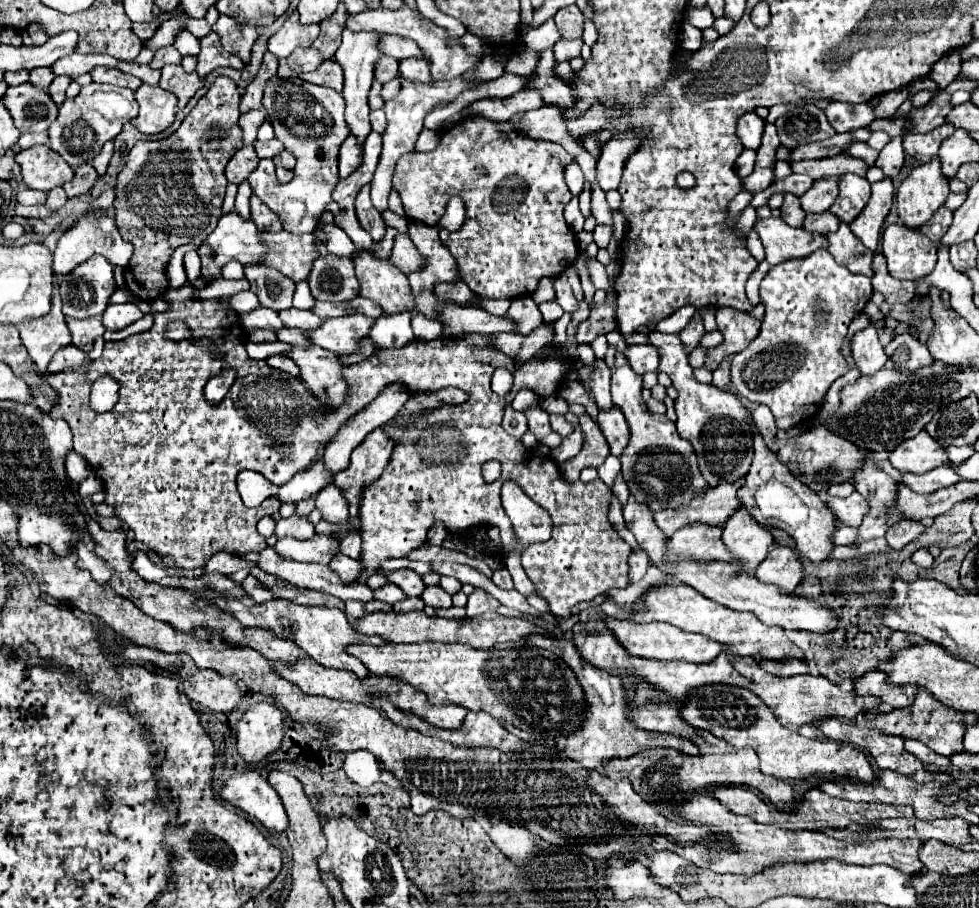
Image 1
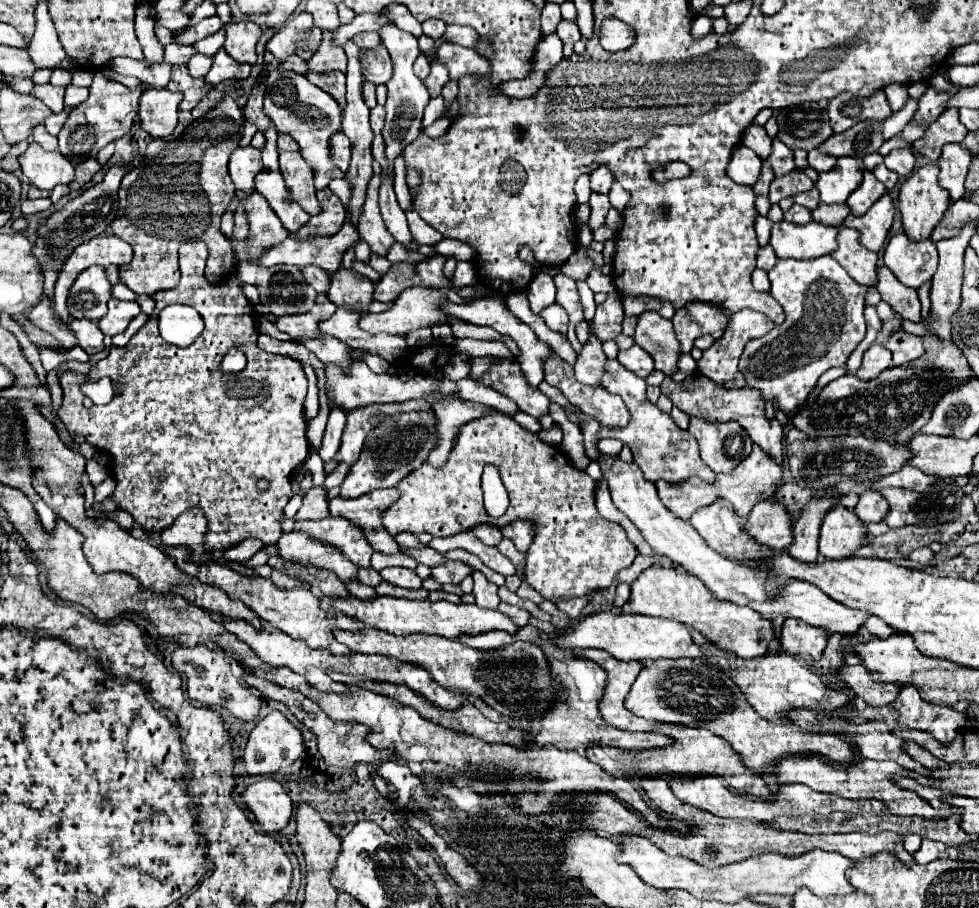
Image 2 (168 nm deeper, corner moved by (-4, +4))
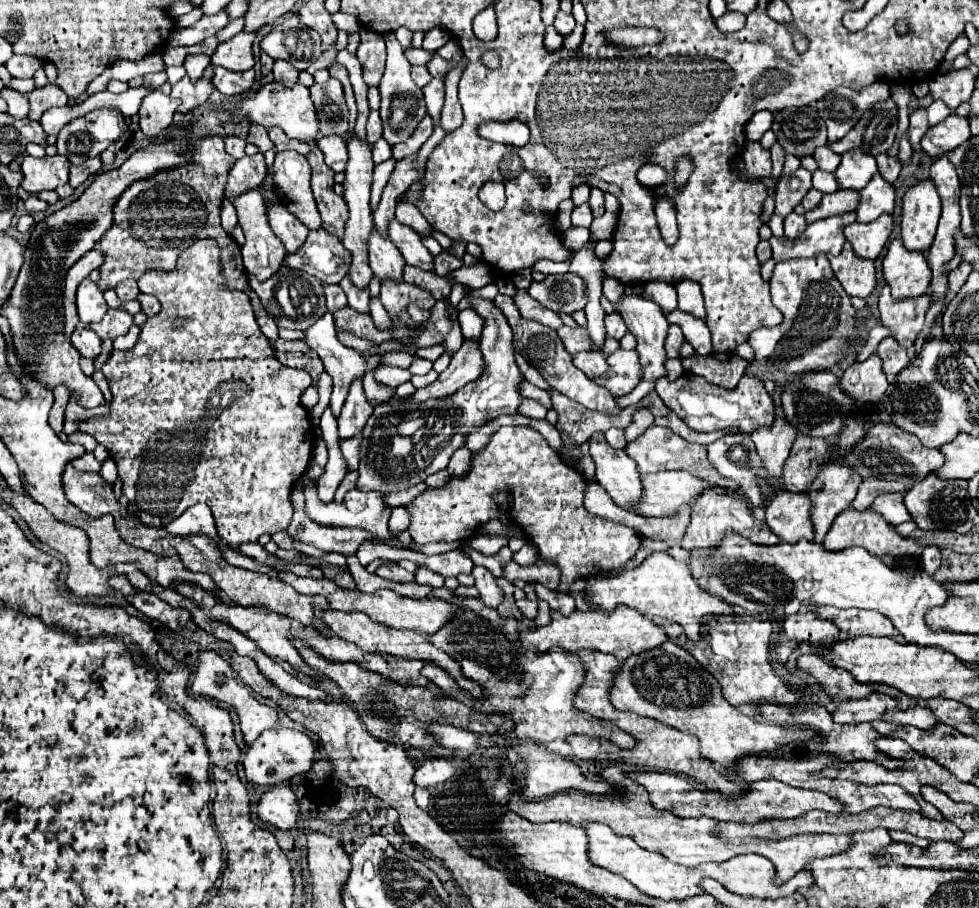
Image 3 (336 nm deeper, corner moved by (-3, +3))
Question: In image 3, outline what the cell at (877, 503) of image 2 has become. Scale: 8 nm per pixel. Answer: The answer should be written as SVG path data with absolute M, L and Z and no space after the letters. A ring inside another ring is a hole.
M883 493L883 495L879 495L873 501L873 505L869 507L869 511L881 513L883 519L889 525L899 525L899 523L911 521L911 517L909 517L909 513L903 505L903 493Z

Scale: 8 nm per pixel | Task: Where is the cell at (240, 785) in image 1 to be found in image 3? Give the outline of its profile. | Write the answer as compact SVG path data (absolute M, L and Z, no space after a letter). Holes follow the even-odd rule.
M277 785L263 793L257 805L257 815L263 823L275 825L277 829L291 829L299 817L297 797L289 787Z

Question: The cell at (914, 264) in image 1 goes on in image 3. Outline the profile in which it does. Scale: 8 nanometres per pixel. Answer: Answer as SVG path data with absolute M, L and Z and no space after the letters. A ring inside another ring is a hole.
M893 239L883 259L883 277L895 299L907 299L927 293L931 269L921 251L909 251L901 239Z

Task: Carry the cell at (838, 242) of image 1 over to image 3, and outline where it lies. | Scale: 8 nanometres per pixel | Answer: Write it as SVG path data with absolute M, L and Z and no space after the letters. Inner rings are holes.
M851 243L843 245L837 257L829 257L831 267L843 289L851 297L867 297L875 289L875 263L871 259L859 259Z

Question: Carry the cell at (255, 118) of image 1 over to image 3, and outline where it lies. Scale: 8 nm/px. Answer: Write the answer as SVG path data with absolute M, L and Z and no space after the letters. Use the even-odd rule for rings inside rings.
M229 135L225 137L225 149L229 155L233 155L235 159L241 159L245 155L245 139L237 137L237 135Z

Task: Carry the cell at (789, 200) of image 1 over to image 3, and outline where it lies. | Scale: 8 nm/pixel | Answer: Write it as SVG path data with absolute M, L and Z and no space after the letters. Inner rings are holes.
M789 213L785 217L785 237L787 239L795 239L799 237L807 227L807 221L803 215L797 215L797 213Z

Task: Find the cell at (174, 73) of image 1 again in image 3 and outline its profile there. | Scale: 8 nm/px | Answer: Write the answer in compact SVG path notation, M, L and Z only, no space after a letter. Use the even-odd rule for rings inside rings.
M183 77L179 83L173 85L171 97L179 97L183 101L179 111L189 113L191 109L203 105L213 91L215 91L215 87L207 77L201 77L197 83L191 83L189 77Z

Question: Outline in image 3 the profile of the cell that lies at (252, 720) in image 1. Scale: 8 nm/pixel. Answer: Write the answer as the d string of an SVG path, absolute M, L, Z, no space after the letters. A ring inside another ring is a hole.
M289 727L267 729L263 731L263 735L259 735L259 739L255 739L255 743L249 745L249 751L243 761L245 777L247 781L259 783L259 785L281 783L295 775L307 773L313 765L313 755L315 755L315 745L303 731L289 729Z

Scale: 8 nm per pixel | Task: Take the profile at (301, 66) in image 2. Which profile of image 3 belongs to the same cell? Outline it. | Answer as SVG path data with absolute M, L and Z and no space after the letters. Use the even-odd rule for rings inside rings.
M279 59L273 65L273 77L275 77L275 81L279 81L283 85L291 85L293 87L297 83L297 79L299 79L299 71L291 63Z

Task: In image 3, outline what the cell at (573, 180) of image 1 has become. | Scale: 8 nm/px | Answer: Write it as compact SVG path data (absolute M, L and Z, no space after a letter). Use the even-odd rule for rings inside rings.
M581 183L581 185L577 185L575 189L573 189L573 203L575 205L583 205L583 203L587 203L589 201L589 185L587 183Z

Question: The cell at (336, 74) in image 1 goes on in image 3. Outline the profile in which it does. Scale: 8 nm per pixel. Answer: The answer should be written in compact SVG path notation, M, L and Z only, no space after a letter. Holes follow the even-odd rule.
M329 79L327 83L311 85L311 99L315 103L319 115L319 131L321 135L343 135L347 127L347 105L343 97L343 87L339 79Z

